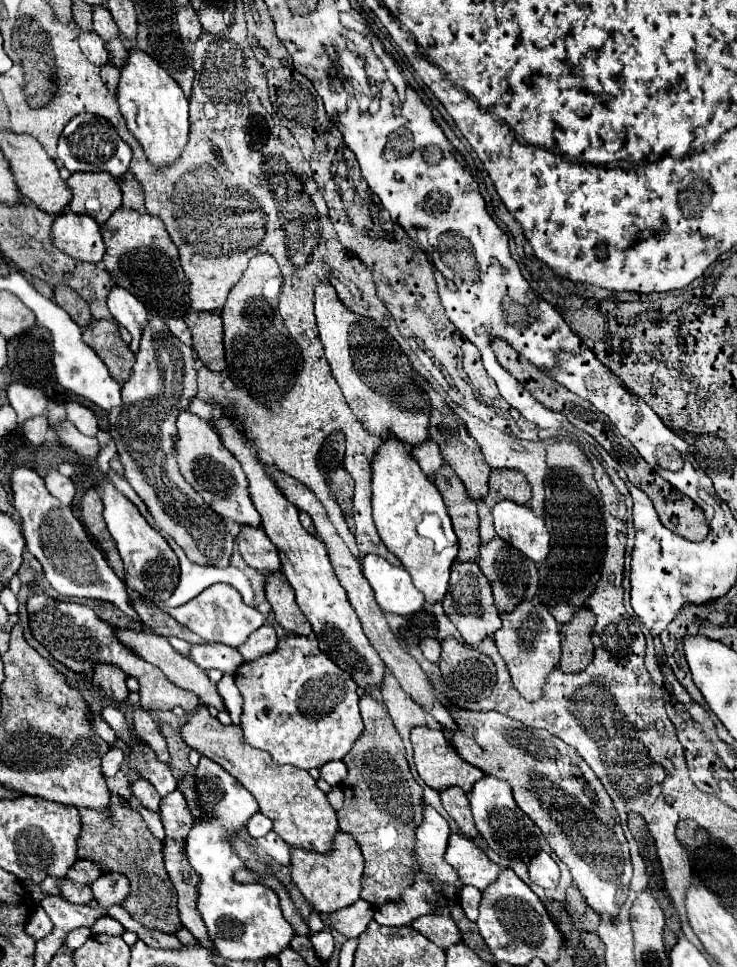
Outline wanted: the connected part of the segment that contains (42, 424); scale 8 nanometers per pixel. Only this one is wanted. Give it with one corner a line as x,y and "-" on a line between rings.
39,416
24,422
22,434
32,444
40,446
46,441
49,425
46,417

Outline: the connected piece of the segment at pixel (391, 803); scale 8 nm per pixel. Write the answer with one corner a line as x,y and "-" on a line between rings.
369,692
361,694
361,716
365,730
361,738
353,744
353,750
343,758
347,766
347,778
341,782
341,790
345,794
345,804
341,810
337,810
339,828
349,832
361,846
363,858
365,858
365,872
363,872
363,890
361,898
367,900
373,908
383,906
389,900
397,900
407,886
413,884
413,872
417,870
417,862
413,860
413,838
415,828
421,824
421,802
423,802
423,790
415,782
407,758
405,748
401,742
399,732
393,726
393,720
389,718
389,712
385,710
385,704
375,700

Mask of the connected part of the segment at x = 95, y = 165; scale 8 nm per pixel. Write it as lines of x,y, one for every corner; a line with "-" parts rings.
77,114
67,122
59,136
59,146
57,154
63,160
63,166
69,172
99,172
105,170
111,176
119,178
121,174
127,172
129,162
133,158
133,150
127,142
121,140
113,124
101,116
95,114

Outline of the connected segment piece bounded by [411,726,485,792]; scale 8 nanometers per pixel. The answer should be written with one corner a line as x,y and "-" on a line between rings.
415,726
411,730
411,742
415,748
415,766
417,766
419,778
437,792
451,788
451,786
459,786
463,792
469,792
473,788
473,784
485,776
481,770
477,770
475,766
469,766
465,760
461,760
461,756
455,752
455,748
447,740
445,732
441,732
441,730
431,730
427,726

